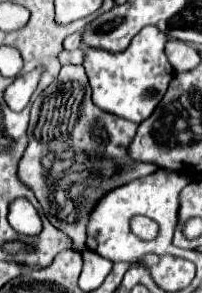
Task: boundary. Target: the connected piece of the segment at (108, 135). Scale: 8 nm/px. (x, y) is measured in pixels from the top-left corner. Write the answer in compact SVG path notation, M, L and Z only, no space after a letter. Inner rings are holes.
M65 65L59 73L59 77L35 99L31 107L31 123L29 123L29 147L19 161L19 167L23 167L23 173L29 173L29 181L35 181L35 197L39 199L47 219L67 233L73 241L73 249L85 251L87 245L87 223L89 213L97 207L97 201L105 197L105 193L127 185L129 181L135 181L139 177L155 173L159 167L153 163L133 161L127 155L127 147L131 145L137 131L137 123L125 121L123 117L113 117L113 113L105 113L103 109L97 109L91 99L89 81L85 75L83 65Z

